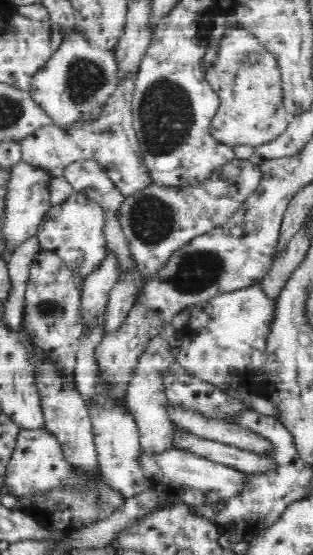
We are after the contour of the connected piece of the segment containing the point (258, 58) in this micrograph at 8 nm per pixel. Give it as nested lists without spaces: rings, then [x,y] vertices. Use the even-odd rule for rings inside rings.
[[[240,27],[227,30],[220,48],[217,68],[206,75],[221,99],[221,108],[211,124],[212,136],[232,146],[258,146],[277,139],[288,128],[291,119],[283,107],[281,76],[276,59]]]

